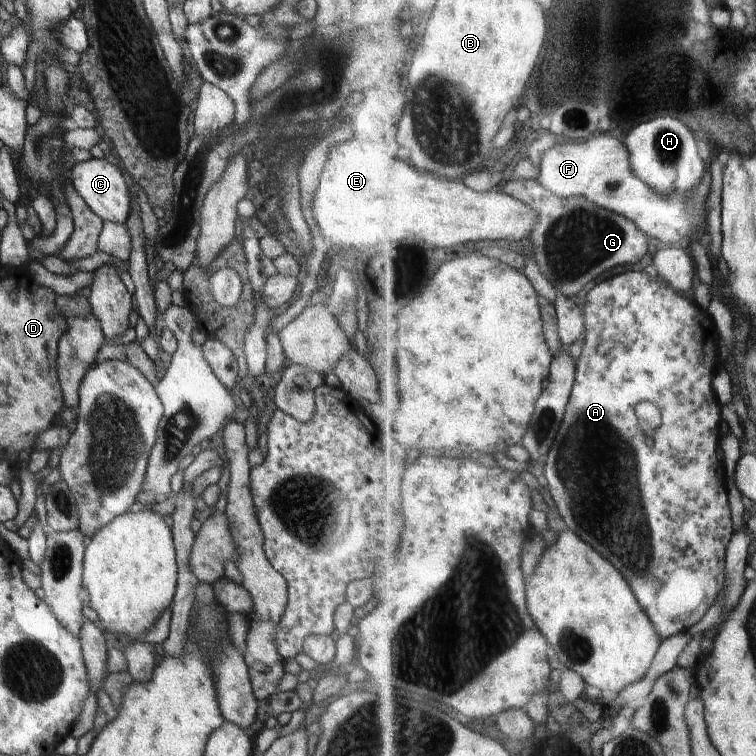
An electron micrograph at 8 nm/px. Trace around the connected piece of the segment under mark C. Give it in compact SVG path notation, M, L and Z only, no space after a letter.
M94 157L87 161L77 162L70 168L69 177L73 189L86 202L86 206L93 210L103 222L110 221L120 224L126 222L132 210L130 206L132 196L130 196L130 188L126 184L124 174L118 170L114 162L108 158L95 159Z

